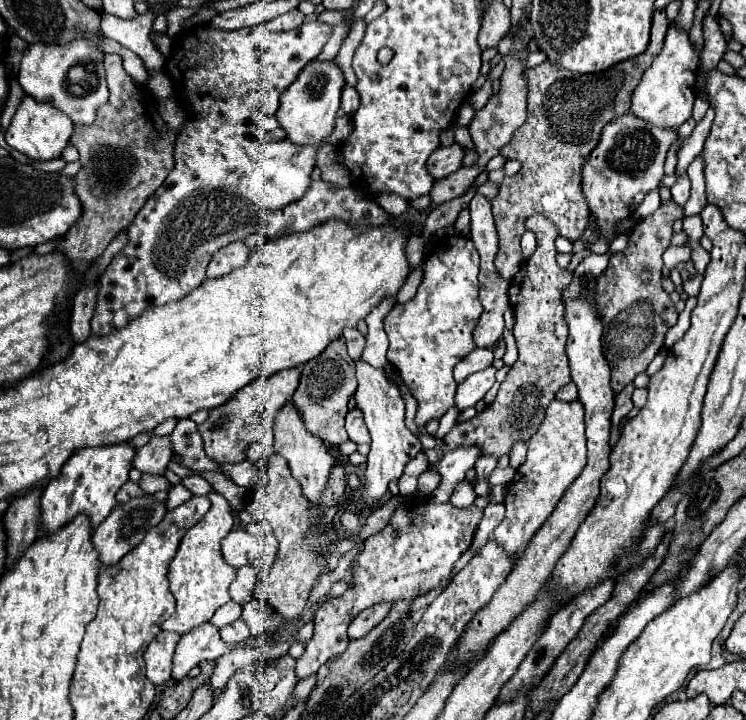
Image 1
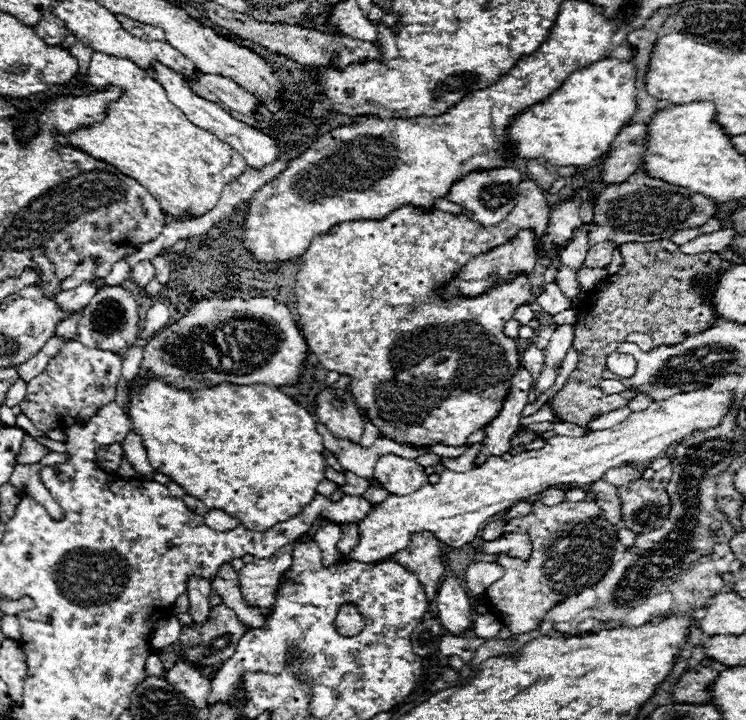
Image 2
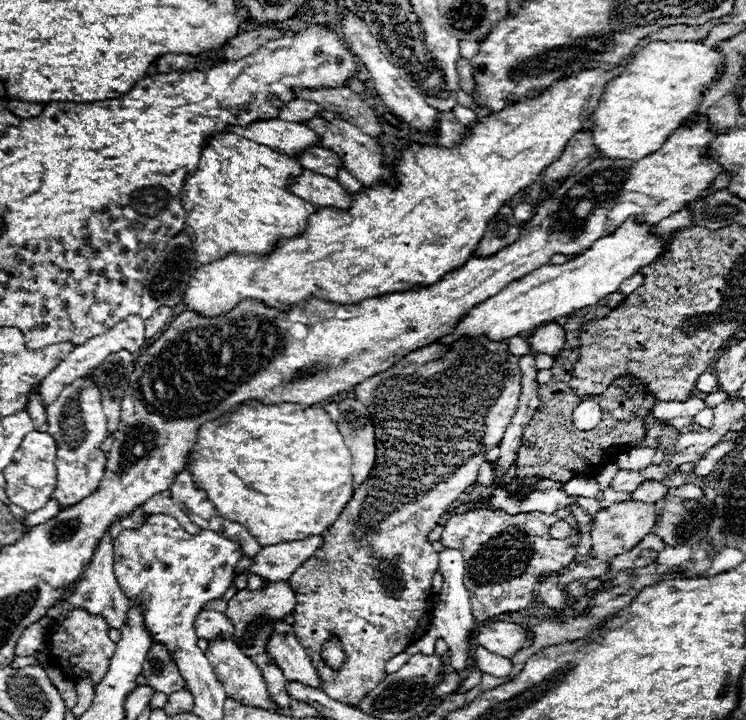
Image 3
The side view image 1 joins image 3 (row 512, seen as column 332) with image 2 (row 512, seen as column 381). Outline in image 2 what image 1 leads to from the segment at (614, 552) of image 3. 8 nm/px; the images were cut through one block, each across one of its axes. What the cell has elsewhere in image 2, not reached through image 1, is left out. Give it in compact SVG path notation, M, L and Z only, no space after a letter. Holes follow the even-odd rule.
M534 502L528 516L512 518L504 526L504 534L508 532L528 532L532 556L530 562L520 562L500 554L498 564L504 566L506 574L486 590L486 598L488 610L496 614L512 634L536 630L554 604L602 580L618 542L618 528L604 518L596 502L564 502L556 506Z

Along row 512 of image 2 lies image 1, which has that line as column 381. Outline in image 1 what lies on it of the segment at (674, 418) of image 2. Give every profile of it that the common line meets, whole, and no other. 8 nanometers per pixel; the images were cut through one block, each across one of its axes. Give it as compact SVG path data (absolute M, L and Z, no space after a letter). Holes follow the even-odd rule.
M364 360L356 362L356 378L358 390L354 394L356 408L362 410L364 424L370 430L372 444L368 452L368 466L366 466L366 488L362 488L362 496L368 506L378 504L378 500L388 492L388 482L402 476L404 466L420 452L420 440L406 428L404 424L404 400L398 392L398 386L386 378L382 368L374 368Z

